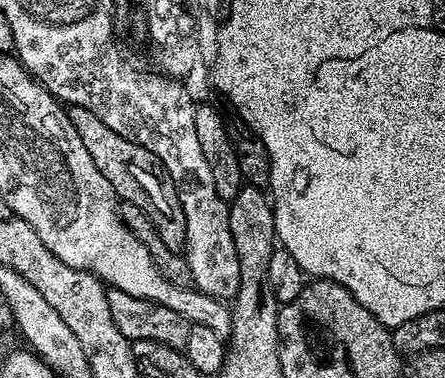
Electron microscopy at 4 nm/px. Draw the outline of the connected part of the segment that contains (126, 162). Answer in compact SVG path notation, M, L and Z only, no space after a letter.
M71 107L68 115L74 128L82 136L82 144L86 144L86 152L90 152L94 164L98 164L98 172L102 172L102 176L110 180L110 188L114 188L117 199L121 203L129 202L138 207L152 221L158 236L166 243L166 248L180 250L184 245L184 238L187 237L186 216L182 212L176 186L164 170L162 160L144 146L114 132L110 124L102 124L102 120L98 120L86 108Z

